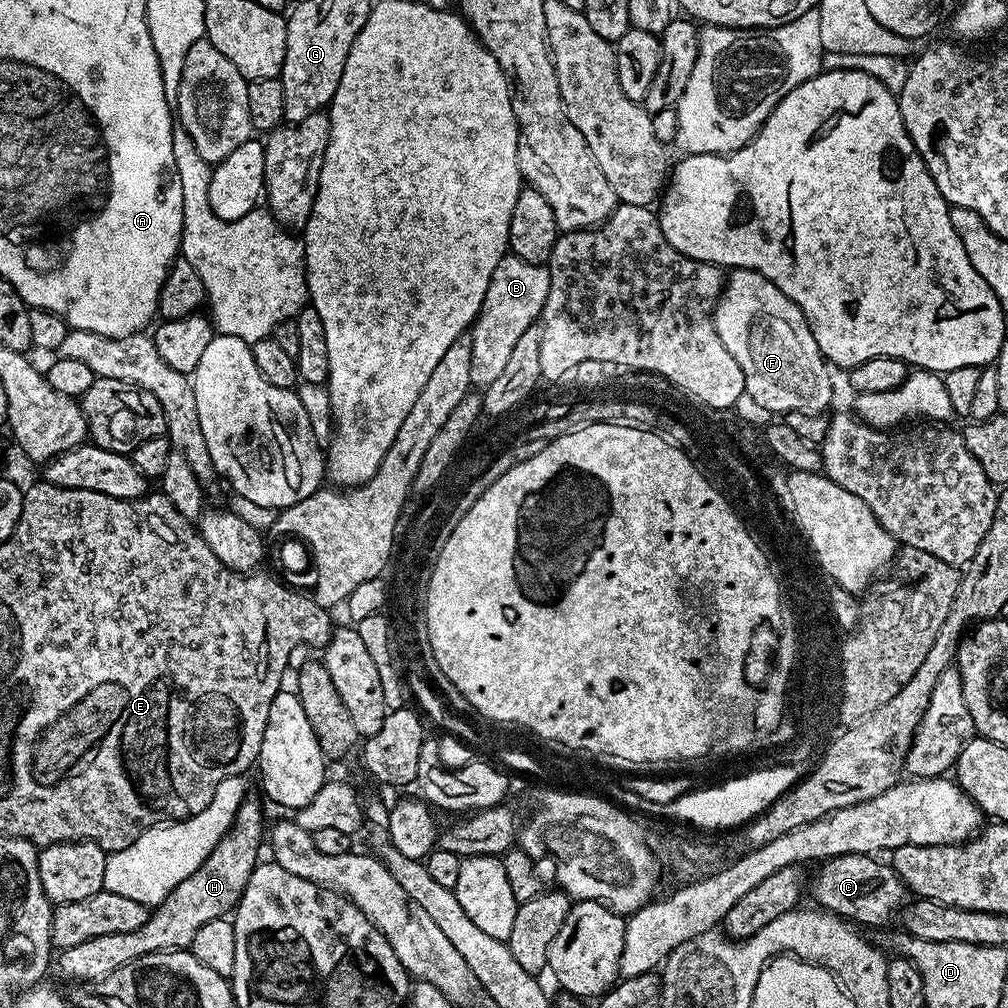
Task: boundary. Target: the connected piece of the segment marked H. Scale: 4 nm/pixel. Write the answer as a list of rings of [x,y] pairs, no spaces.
[[[245,798],[238,806],[236,818],[228,832],[210,850],[206,862],[190,874],[161,904],[149,911],[146,922],[138,926],[138,930],[130,930],[126,934],[102,934],[102,938],[90,938],[90,942],[78,942],[78,946],[63,949],[58,956],[60,972],[72,982],[95,982],[114,974],[118,966],[126,966],[126,962],[134,962],[134,958],[142,958],[155,952],[175,952],[191,949],[194,934],[198,934],[206,922],[227,917],[240,903],[240,895],[246,890],[246,882],[255,870],[260,856],[260,843],[266,840],[266,824],[260,813],[260,804],[253,798]]]

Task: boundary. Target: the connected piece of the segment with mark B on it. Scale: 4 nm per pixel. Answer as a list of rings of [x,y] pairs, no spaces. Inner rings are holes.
[[[505,254],[502,262],[498,262],[498,270],[494,270],[494,278],[490,278],[480,315],[470,329],[470,382],[477,389],[486,389],[490,382],[497,380],[507,365],[518,338],[522,338],[523,332],[539,321],[546,294],[550,290],[551,277],[545,265],[531,264],[511,254]]]

